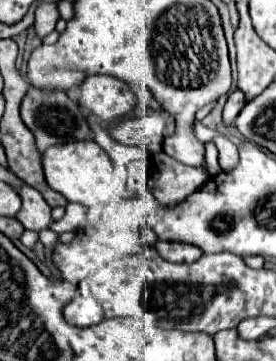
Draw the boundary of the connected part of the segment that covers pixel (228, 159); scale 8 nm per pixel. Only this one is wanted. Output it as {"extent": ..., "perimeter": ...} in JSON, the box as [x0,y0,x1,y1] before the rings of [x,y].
{"extent":[213,136,239,172],"perimeter":[[[215,136],[213,142],[219,150],[219,164],[221,164],[223,172],[231,172],[237,166],[237,160],[239,160],[237,146],[227,136]]]}

